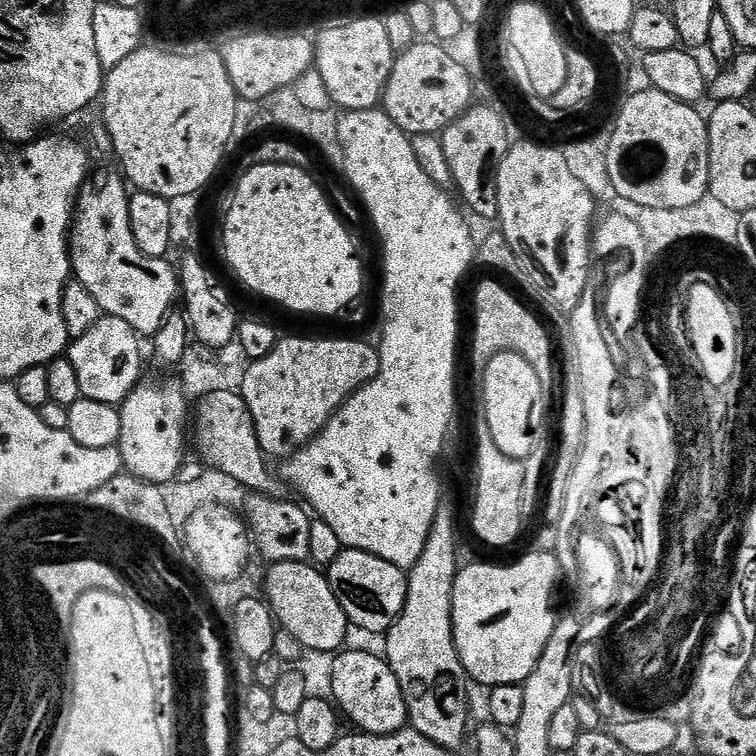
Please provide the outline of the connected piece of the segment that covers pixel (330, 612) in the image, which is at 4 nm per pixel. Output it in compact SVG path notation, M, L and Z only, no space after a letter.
M278 561L268 570L263 595L277 625L290 633L309 653L339 653L345 647L344 639L350 633L350 625L338 598L334 598L327 575L319 567L305 561Z

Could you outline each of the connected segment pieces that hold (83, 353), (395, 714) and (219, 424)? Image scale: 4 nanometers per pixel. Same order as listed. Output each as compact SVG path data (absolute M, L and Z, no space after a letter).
M107 314L101 315L86 334L73 339L68 345L66 359L70 362L70 366L74 366L74 371L78 374L81 397L85 400L106 402L117 406L123 404L126 397L134 390L134 386L142 379L140 367L144 364L144 356L140 353L140 343L142 343L141 337L132 329L130 322Z
M344 650L332 664L331 699L342 713L343 719L357 724L361 733L370 736L394 734L408 724L406 702L402 698L402 686L383 655L372 652L348 652Z
M212 392L199 397L197 404L194 408L194 428L196 424L196 446L201 463L238 480L251 493L290 500L292 491L289 485L281 477L274 478L266 466L268 462L260 449L253 416L240 393Z

